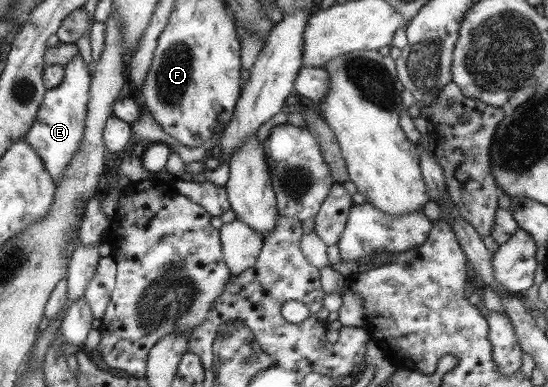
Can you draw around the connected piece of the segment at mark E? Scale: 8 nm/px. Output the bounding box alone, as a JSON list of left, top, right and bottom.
[24,54,91,185]

